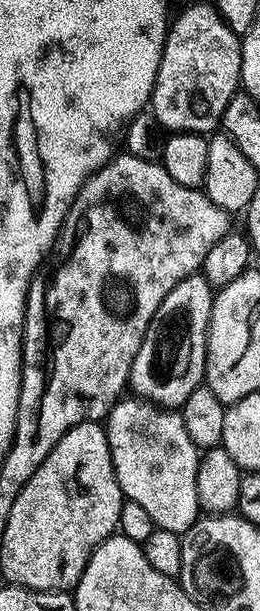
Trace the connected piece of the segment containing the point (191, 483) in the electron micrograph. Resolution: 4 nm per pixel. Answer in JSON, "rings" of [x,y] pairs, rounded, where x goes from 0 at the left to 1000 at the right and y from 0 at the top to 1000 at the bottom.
{"rings":[[[504,648],[458,655],[400,689],[473,815],[538,823],[604,864],[712,876],[769,845],[754,797],[769,736],[723,712],[696,674]]]}

